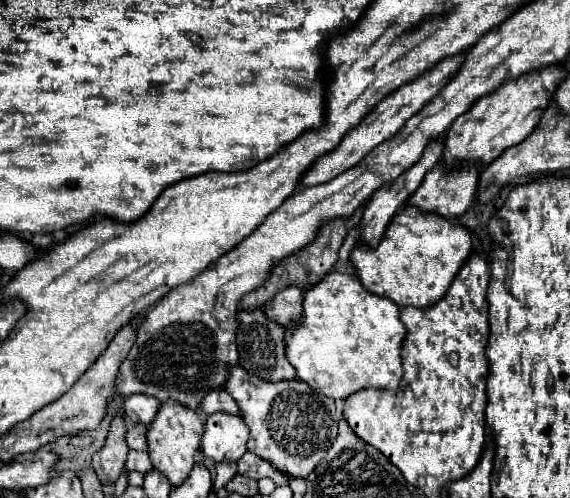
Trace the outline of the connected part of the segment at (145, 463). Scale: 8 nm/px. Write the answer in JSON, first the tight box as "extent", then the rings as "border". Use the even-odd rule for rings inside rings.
{"extent":[126,451,152,473],"border":[[[130,451],[128,459],[126,459],[126,469],[128,471],[140,471],[140,473],[148,473],[152,469],[150,457],[146,451]]]}

